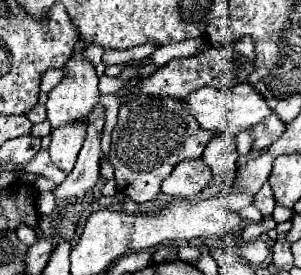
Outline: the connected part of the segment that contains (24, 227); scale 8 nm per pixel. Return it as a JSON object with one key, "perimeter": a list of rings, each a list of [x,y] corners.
{"perimeter":[[[20,224],[20,226],[16,228],[16,236],[18,236],[24,244],[28,244],[28,246],[32,246],[32,244],[36,242],[36,232],[34,232],[34,228],[28,226],[28,224]]]}

